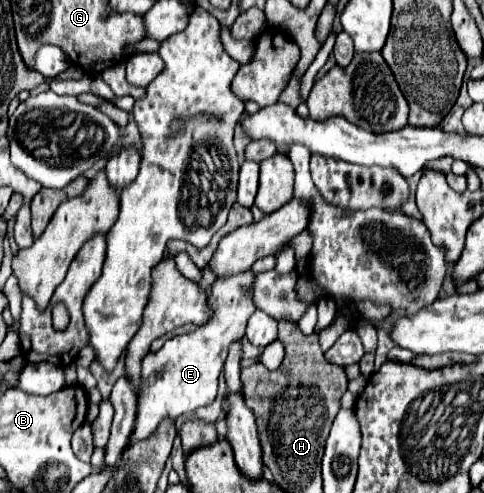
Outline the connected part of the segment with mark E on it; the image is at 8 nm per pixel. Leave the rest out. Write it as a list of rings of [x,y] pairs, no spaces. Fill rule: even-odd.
[[[250,270],[236,276],[220,276],[210,290],[212,320],[208,320],[204,328],[168,340],[160,352],[150,352],[142,360],[142,392],[138,398],[138,416],[132,440],[148,438],[166,416],[178,420],[180,416],[194,414],[198,408],[214,402],[218,374],[224,368],[230,344],[244,336],[246,322],[256,310],[250,294],[252,282],[254,274]]]

